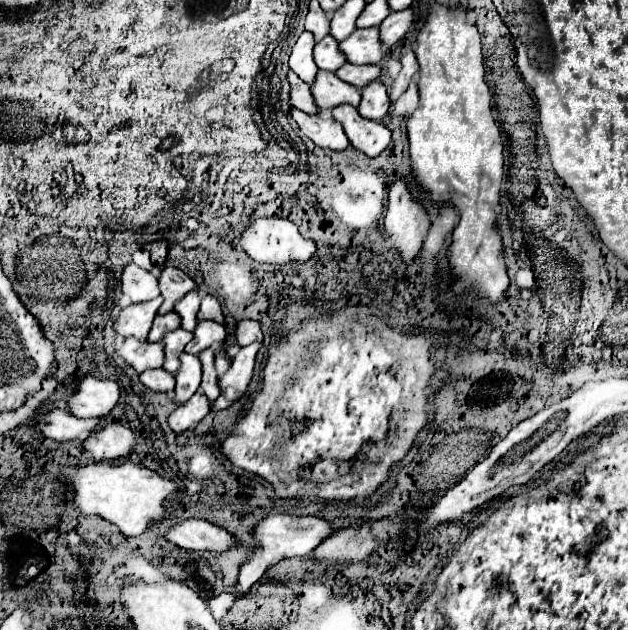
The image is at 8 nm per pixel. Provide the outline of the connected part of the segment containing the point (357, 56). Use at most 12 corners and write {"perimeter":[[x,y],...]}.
{"perimeter":[[356,29],[338,43],[348,63],[380,63],[378,29]]}

